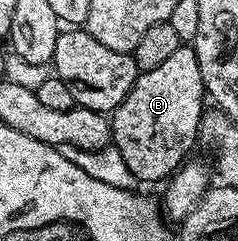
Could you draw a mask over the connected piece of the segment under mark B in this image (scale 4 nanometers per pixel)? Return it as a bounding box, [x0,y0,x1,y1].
[110,45,204,181]

